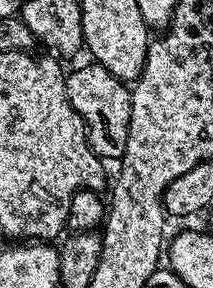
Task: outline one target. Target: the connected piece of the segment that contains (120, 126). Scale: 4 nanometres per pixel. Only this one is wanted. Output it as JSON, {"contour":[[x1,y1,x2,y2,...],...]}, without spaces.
{"contour":[[88,62,85,68,69,71,64,85,72,108,82,118,84,129,88,131,88,141,94,154,105,162,121,160,126,150,126,134,130,134,132,93,129,85,114,78,110,70,95,62]]}

